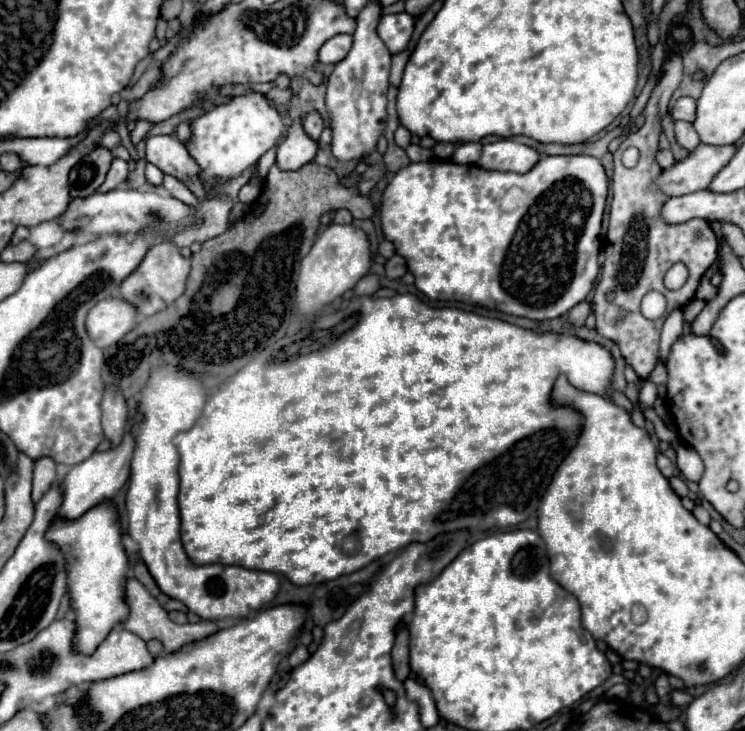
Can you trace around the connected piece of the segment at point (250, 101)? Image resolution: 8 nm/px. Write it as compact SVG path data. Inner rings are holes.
M250 93L246 97L234 97L226 105L218 105L212 111L192 121L192 139L186 143L190 155L202 167L202 179L208 187L216 179L228 179L240 175L244 169L258 163L258 159L288 131L286 119L274 109L274 105L262 93Z

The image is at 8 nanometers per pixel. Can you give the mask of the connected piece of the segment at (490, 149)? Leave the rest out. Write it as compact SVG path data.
M514 139L494 141L482 147L482 155L476 165L488 171L514 171L528 173L540 159L540 153Z

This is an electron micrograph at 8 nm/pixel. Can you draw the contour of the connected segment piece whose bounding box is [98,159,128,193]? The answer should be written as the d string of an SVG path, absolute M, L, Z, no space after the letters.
M114 159L112 161L112 167L106 175L106 181L100 185L98 191L112 191L112 189L118 189L118 187L124 187L124 181L128 177L128 163L124 159Z

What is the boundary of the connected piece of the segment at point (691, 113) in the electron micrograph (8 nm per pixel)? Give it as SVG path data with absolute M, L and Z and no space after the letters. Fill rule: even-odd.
M682 97L676 101L672 109L674 119L684 119L684 121L694 121L696 119L696 101L692 97Z

